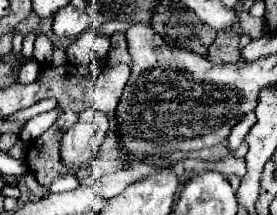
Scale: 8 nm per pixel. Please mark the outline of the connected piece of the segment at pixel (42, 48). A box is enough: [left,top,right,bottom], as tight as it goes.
[34,36,54,66]

